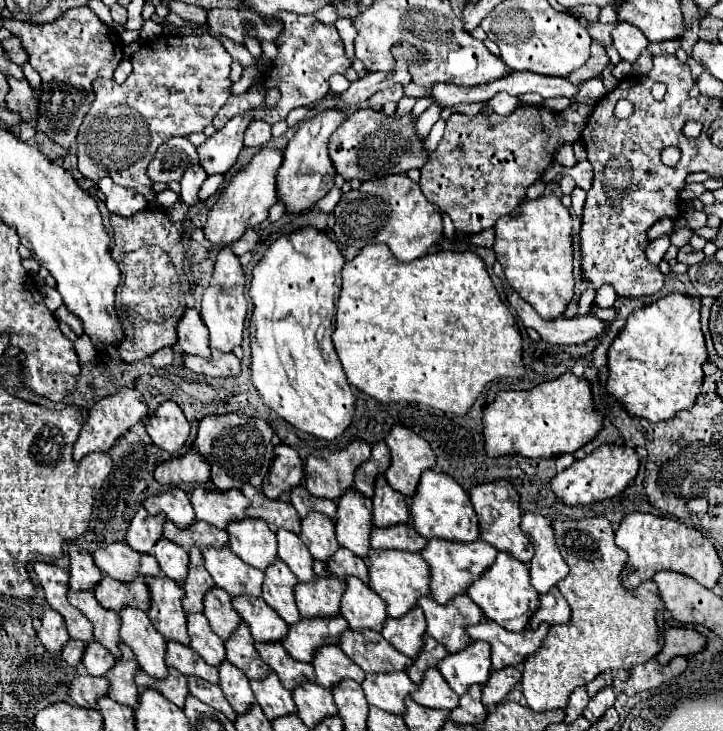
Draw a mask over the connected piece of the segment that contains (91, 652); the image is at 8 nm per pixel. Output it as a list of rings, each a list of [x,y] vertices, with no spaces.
[[[98,640],[86,642],[84,656],[82,656],[82,666],[84,666],[84,670],[88,674],[92,674],[92,676],[104,676],[112,668],[114,660],[116,658]]]

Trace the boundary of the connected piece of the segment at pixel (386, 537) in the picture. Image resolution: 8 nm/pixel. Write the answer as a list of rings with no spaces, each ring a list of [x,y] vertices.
[[[404,522],[388,528],[372,526],[370,544],[372,548],[404,548],[408,552],[420,552],[426,546],[426,540],[412,528],[412,524]]]

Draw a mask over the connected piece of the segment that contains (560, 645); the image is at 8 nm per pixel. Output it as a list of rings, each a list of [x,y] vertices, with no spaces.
[[[594,516],[584,520],[554,520],[552,530],[556,536],[556,544],[562,552],[564,562],[568,562],[568,576],[558,582],[560,594],[572,608],[572,616],[568,624],[552,624],[546,638],[542,640],[540,650],[526,656],[522,668],[522,694],[526,704],[536,712],[546,712],[552,708],[564,708],[568,696],[574,688],[586,686],[596,674],[614,668],[634,668],[636,664],[644,664],[654,658],[664,646],[664,620],[666,610],[658,596],[658,588],[652,580],[640,584],[636,590],[626,590],[618,576],[626,562],[626,552],[614,542],[614,528],[606,516]]]

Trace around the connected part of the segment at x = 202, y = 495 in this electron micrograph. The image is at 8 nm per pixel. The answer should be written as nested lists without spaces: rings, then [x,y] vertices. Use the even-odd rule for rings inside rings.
[[[196,488],[190,494],[196,520],[204,520],[212,526],[226,528],[230,520],[240,520],[244,518],[244,510],[248,506],[248,498],[238,490],[206,490],[206,488]]]

